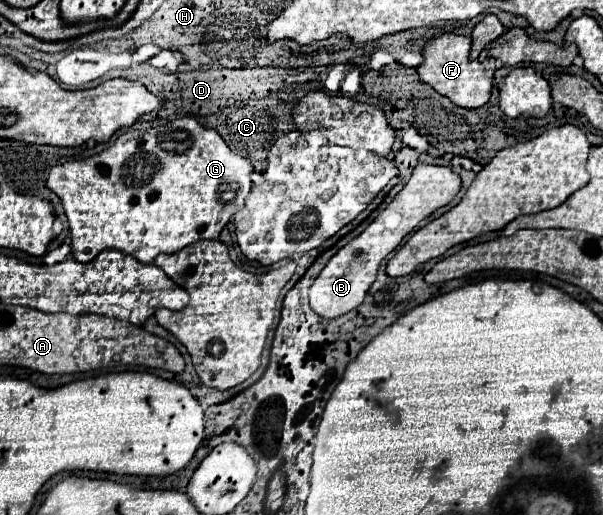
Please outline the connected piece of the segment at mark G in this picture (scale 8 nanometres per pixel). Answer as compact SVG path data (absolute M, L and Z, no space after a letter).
M183 116L149 130L127 130L101 154L53 166L47 186L63 202L77 262L91 262L101 250L115 248L143 264L151 264L157 254L173 254L197 240L219 238L223 226L249 194L251 172L249 160L235 154L215 130L203 128L191 116Z

